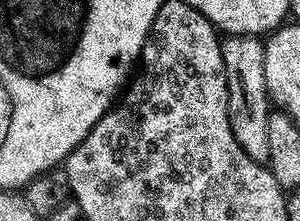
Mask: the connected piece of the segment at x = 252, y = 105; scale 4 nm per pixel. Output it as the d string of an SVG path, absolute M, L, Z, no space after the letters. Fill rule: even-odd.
M226 35L222 39L224 73L228 81L228 113L232 133L252 157L254 163L265 164L270 158L268 153L268 117L272 110L270 96L266 93L264 81L264 43L253 35Z

